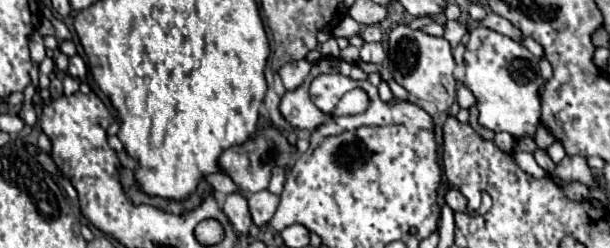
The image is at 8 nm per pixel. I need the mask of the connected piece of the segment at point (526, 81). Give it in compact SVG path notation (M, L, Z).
M477 27L471 31L471 39L467 43L465 65L467 75L463 83L477 97L479 123L495 133L507 131L513 137L535 135L535 129L541 121L539 59L511 37L487 27Z

